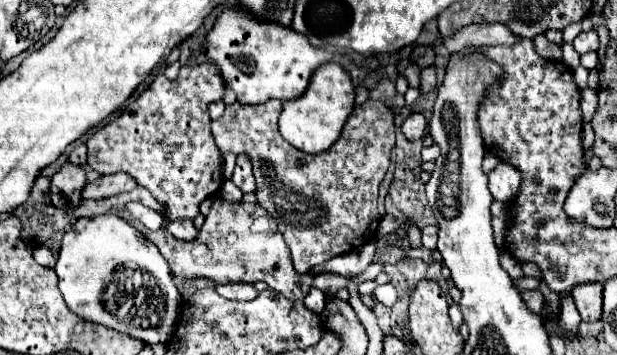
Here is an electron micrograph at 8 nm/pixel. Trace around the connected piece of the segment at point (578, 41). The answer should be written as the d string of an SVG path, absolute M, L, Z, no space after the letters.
M589 30L589 32L583 32L579 34L575 40L573 40L573 46L579 54L585 54L589 50L599 50L599 36L595 30Z

